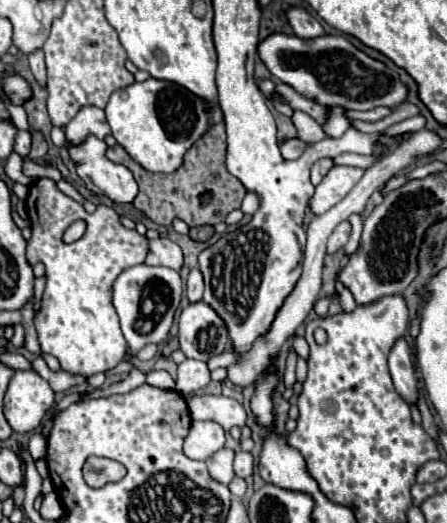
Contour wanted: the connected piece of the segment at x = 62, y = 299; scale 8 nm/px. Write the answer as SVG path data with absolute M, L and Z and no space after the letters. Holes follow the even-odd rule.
M51 178L35 180L29 186L27 202L31 220L27 260L29 264L41 260L47 276L43 304L35 314L35 328L43 352L53 354L63 370L85 378L117 366L127 352L127 342L111 302L113 282L125 268L145 262L149 252L147 238L135 230L127 230L121 224L121 216L107 206L99 206L95 214L87 214L85 208L63 194ZM77 220L85 220L87 230L79 240L65 244L63 232Z

